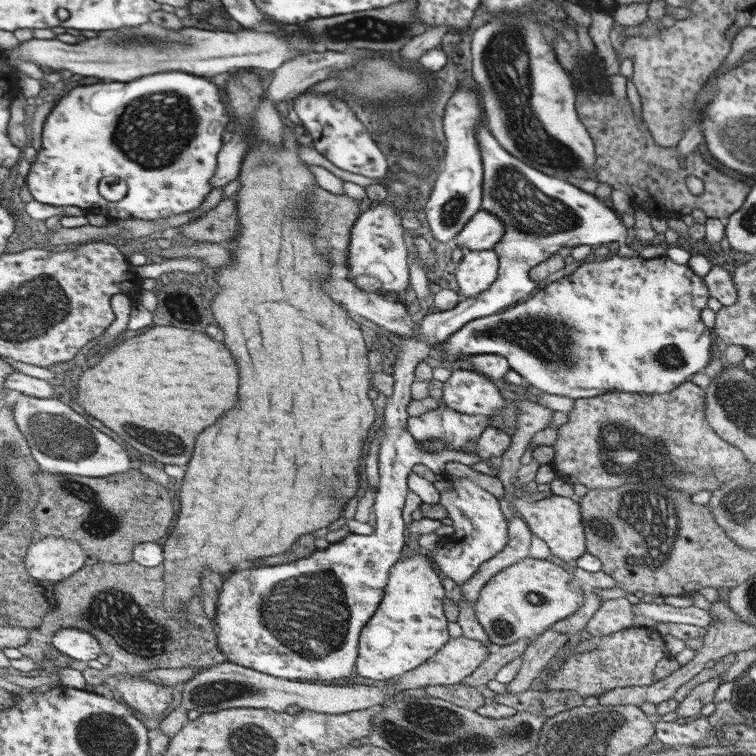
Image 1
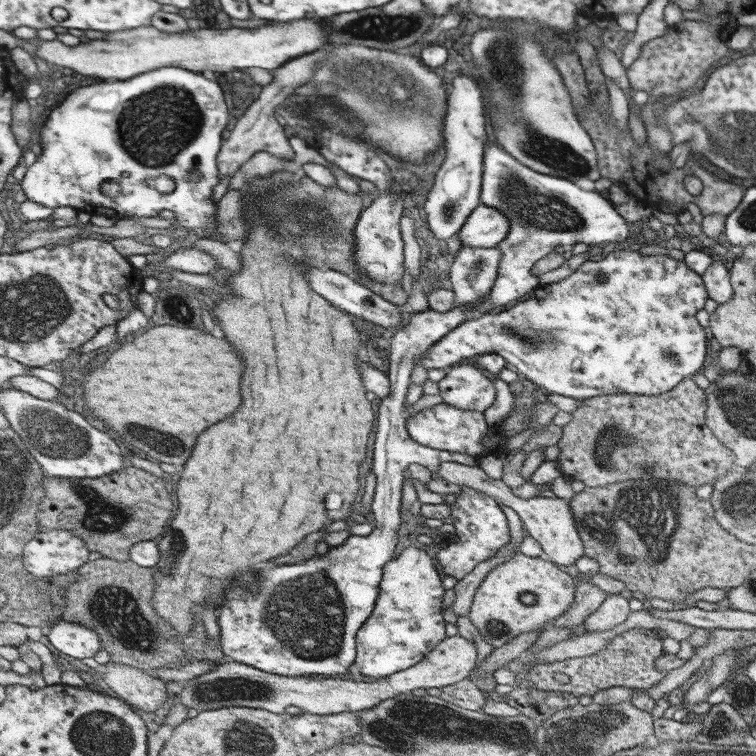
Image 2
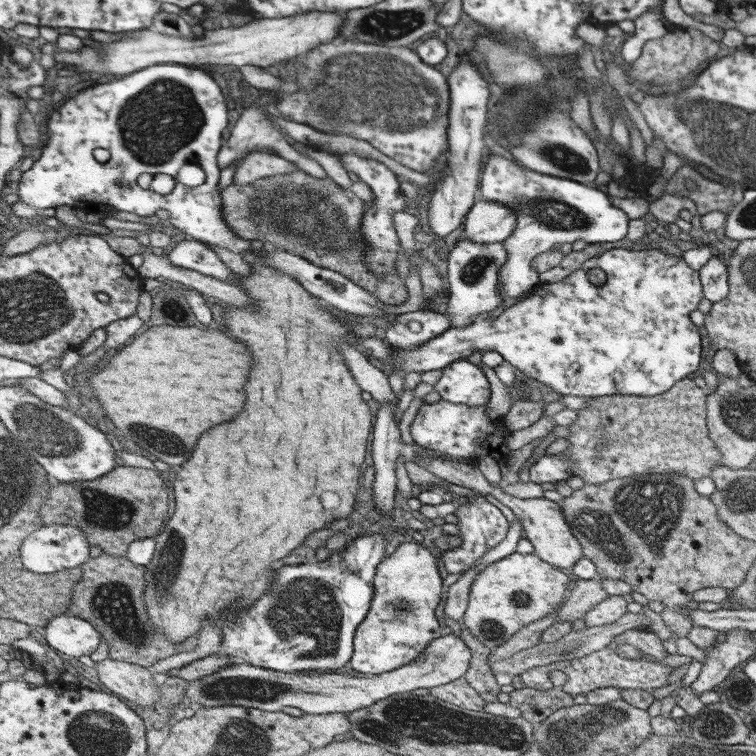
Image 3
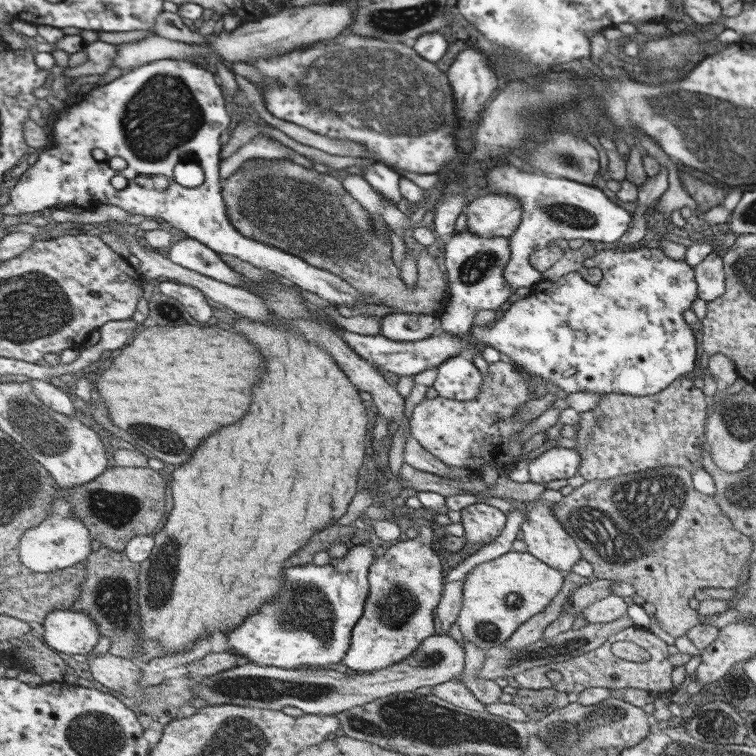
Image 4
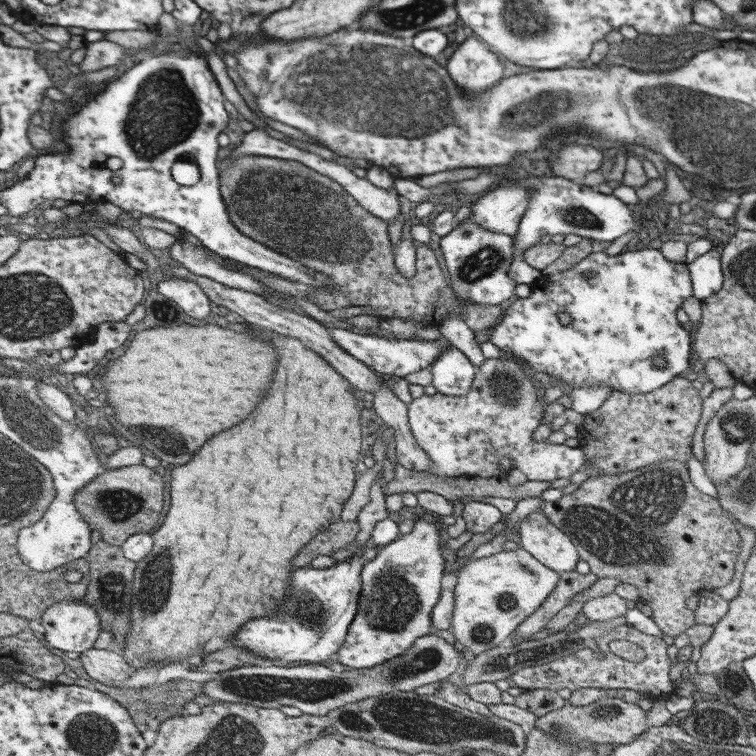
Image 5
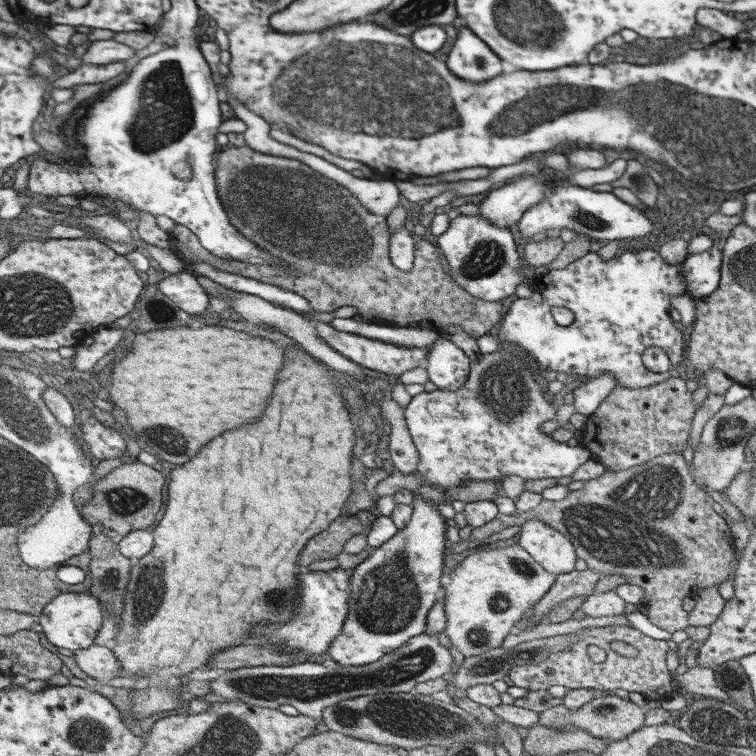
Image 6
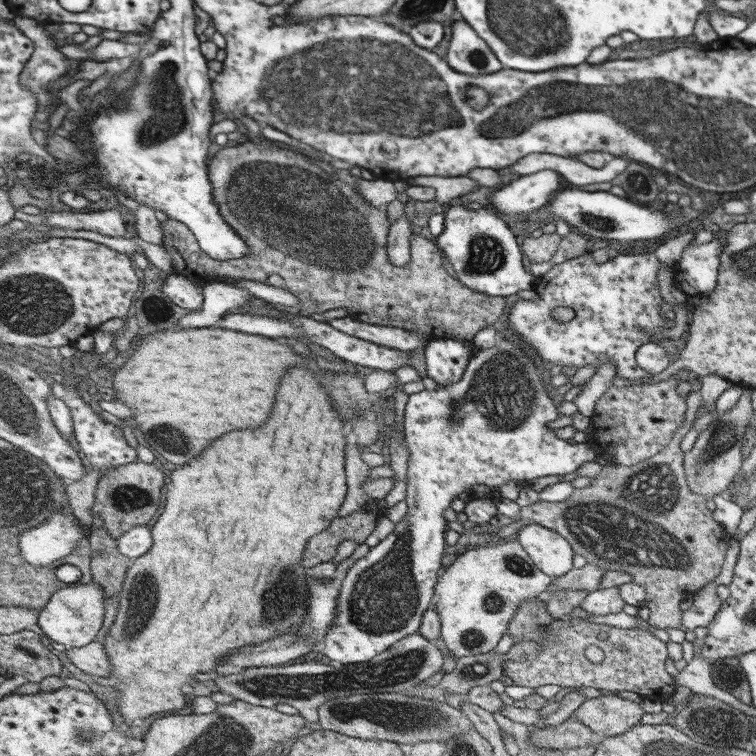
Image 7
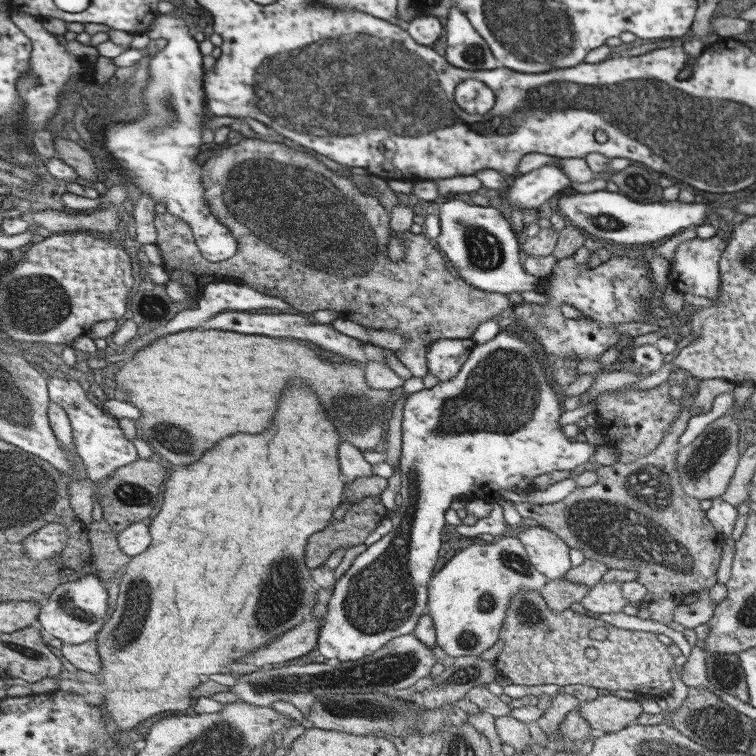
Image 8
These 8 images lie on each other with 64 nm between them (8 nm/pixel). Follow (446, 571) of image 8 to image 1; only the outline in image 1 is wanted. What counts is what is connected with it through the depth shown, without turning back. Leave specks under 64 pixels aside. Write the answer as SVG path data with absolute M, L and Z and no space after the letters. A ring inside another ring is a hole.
M524 558L494 574L479 593L473 612L489 642L506 646L526 638L535 638L556 622L572 617L585 601L583 586L550 559Z

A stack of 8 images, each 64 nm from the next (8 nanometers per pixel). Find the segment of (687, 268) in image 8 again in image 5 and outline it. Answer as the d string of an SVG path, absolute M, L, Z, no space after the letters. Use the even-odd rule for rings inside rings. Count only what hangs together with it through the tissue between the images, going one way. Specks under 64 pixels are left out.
M716 247L688 263L696 298L703 301L721 292L725 274L724 266L720 264L724 263L720 262L720 252L716 252Z

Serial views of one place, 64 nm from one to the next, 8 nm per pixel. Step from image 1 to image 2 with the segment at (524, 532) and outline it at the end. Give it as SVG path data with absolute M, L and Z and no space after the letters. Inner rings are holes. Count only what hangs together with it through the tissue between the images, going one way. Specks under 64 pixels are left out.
M498 503L506 518L510 521L510 533L513 534L513 543L517 544L516 550L510 556L494 556L494 558L488 558L486 561L478 565L476 569L472 570L469 574L466 574L465 578L462 578L456 586L454 586L454 603L452 604L452 612L456 617L467 616L470 611L470 607L473 604L474 594L481 586L482 580L500 564L509 562L509 558L513 558L515 554L520 554L519 547L524 541L524 526L520 520L518 514L514 512L514 509L510 506Z

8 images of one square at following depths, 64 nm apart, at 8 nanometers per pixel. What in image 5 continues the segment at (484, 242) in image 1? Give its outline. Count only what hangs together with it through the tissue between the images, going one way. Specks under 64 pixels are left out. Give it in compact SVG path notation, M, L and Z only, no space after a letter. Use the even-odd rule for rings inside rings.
M522 185L501 186L498 189L488 191L487 194L482 195L470 206L472 215L469 220L478 223L484 229L490 229L490 231L498 231L509 235L516 234L520 220L524 217L529 206L529 200L530 193L528 193L526 187L522 187Z

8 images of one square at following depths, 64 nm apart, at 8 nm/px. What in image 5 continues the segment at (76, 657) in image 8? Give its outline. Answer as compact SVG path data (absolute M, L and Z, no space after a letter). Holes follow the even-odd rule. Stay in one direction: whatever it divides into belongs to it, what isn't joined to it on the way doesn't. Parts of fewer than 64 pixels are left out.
M93 648L77 657L94 679L109 687L121 687L136 671L124 654L114 650Z

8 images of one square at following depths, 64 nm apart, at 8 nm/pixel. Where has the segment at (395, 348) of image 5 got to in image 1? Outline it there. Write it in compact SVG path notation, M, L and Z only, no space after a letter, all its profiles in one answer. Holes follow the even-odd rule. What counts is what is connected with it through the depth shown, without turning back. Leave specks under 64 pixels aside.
M613 252L610 257L603 261L594 261L590 263L582 263L572 274L557 280L556 282L542 285L540 289L530 297L526 302L518 303L518 305L490 316L474 319L468 324L458 329L453 336L448 337L443 343L443 352L434 349L432 354L440 360L452 360L460 356L470 356L470 354L499 354L507 358L510 366L521 377L532 386L540 388L548 394L555 394L571 399L584 399L598 397L610 392L622 393L642 393L642 394L662 394L678 388L688 376L700 372L710 358L710 330L706 328L706 324L702 322L700 308L706 308L706 300L708 300L708 288L704 284L704 280L694 274L688 265L676 264L670 260L670 257L654 257L646 259L643 257L632 256L624 257Z

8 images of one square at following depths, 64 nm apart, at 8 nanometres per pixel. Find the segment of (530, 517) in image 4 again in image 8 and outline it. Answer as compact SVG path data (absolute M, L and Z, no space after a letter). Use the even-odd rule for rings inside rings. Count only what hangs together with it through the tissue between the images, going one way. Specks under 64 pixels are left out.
M544 526L523 527L515 531L526 552L529 562L548 580L564 578L572 570L569 546L554 531Z

